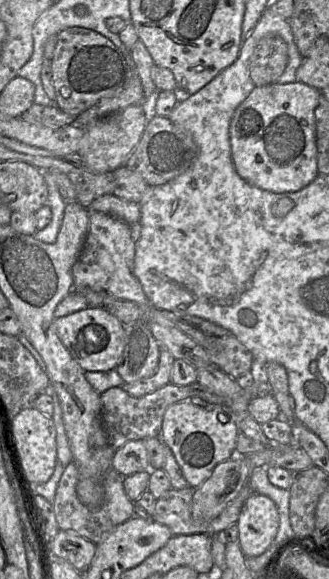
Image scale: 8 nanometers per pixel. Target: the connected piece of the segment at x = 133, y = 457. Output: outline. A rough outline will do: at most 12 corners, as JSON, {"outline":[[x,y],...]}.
{"outline":[[142,440],[116,450],[112,467],[123,477],[150,470]]}

